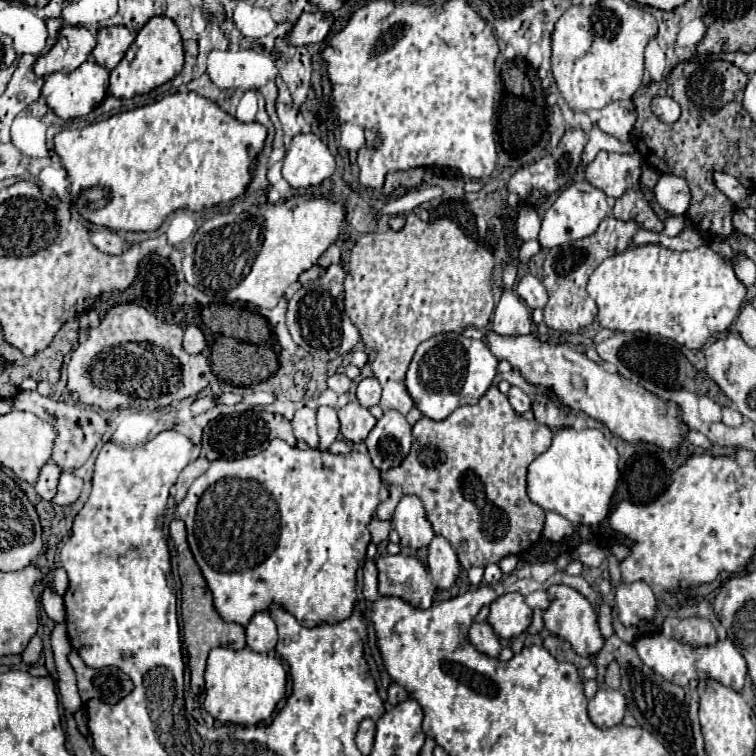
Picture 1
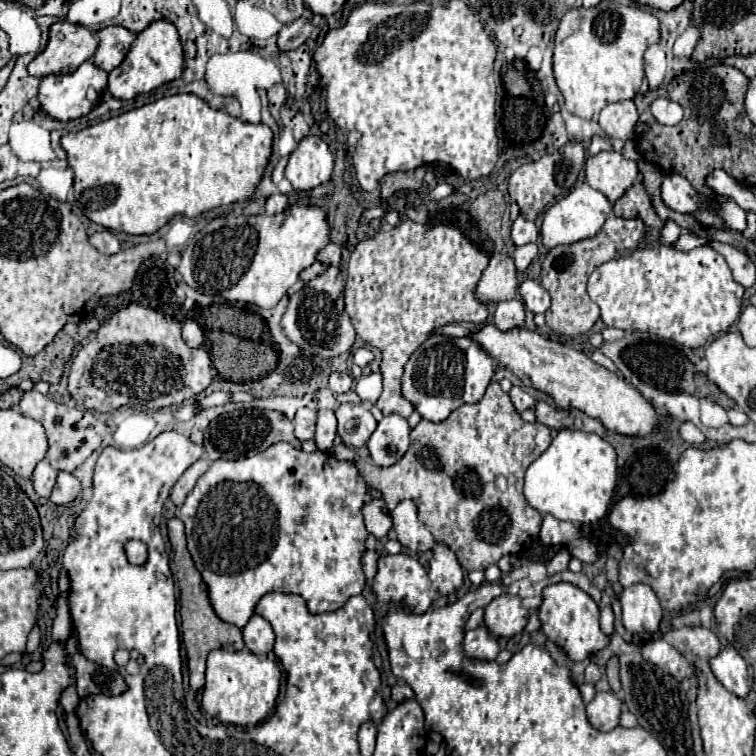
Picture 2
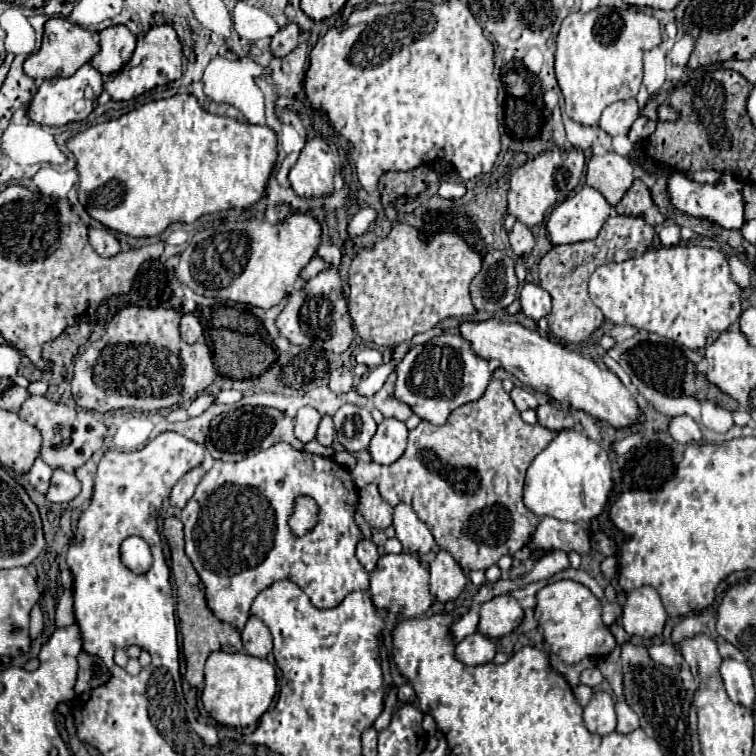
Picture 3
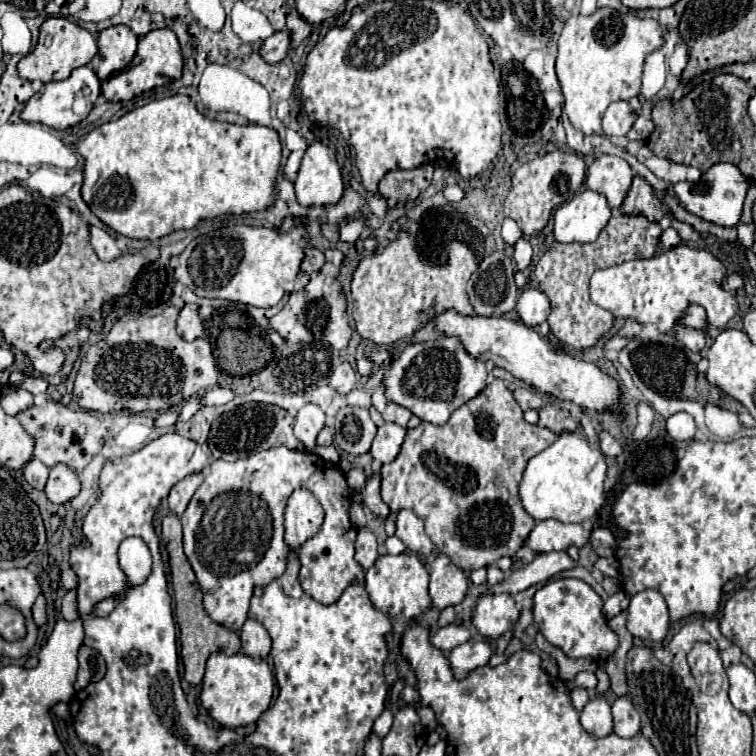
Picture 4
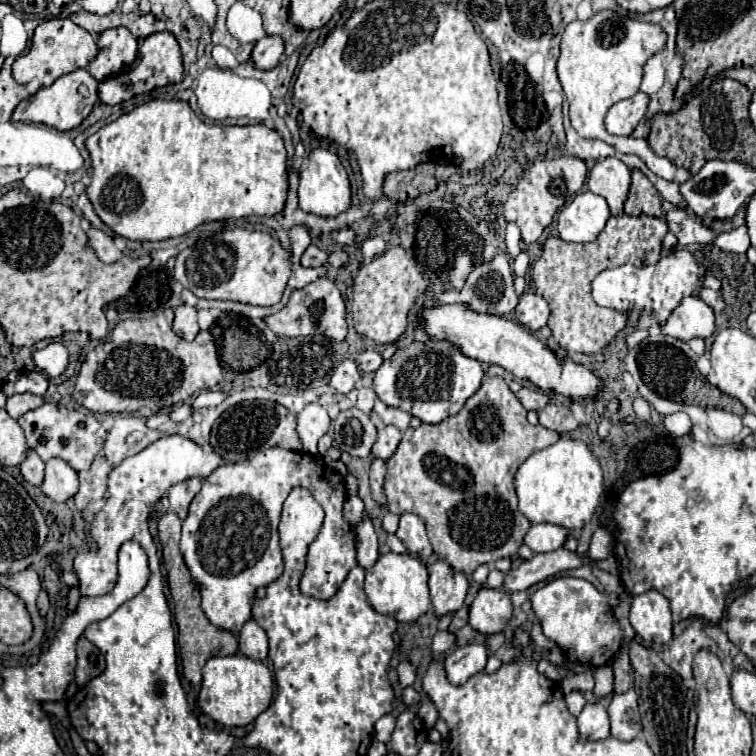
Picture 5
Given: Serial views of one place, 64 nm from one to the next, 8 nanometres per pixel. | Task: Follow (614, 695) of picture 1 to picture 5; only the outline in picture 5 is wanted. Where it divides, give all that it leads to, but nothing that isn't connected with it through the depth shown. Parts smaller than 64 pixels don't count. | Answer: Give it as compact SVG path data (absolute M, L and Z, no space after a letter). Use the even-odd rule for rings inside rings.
M602 702L586 704L578 716L578 730L584 740L604 740L610 736L610 718Z

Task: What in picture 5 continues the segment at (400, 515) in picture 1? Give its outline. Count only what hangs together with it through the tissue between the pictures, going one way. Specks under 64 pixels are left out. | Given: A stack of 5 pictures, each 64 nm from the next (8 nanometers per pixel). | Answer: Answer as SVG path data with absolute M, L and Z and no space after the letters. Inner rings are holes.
M406 512L400 516L400 526L398 526L396 536L408 546L410 554L420 556L420 558L428 558L432 554L432 546L426 536L424 522L416 514Z

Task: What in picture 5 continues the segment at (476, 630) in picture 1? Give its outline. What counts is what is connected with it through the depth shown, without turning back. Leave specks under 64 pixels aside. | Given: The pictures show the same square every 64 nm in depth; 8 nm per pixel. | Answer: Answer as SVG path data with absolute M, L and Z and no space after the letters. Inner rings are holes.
M484 644L458 646L444 660L448 680L456 686L464 684L472 674L484 670L486 660L488 660L488 648Z

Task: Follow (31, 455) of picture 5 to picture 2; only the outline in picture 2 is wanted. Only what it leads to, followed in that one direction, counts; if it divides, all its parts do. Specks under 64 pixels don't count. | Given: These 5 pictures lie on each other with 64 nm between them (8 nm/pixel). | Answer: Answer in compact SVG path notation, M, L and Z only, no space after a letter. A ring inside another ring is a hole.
M42 460L34 474L32 474L32 484L34 484L34 490L38 492L38 496L42 498L48 498L52 494L52 488L56 484L56 476L58 476L58 470L52 468L46 460Z

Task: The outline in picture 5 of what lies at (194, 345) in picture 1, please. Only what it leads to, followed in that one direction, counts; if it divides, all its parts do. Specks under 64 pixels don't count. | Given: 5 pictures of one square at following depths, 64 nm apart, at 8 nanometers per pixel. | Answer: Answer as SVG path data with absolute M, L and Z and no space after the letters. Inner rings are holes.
M182 304L182 306L178 306L176 308L176 318L174 318L174 332L178 334L178 336L182 336L184 340L194 340L196 338L196 334L200 332L200 328L198 328L198 318L196 318L196 308L194 306L186 306L186 304Z

